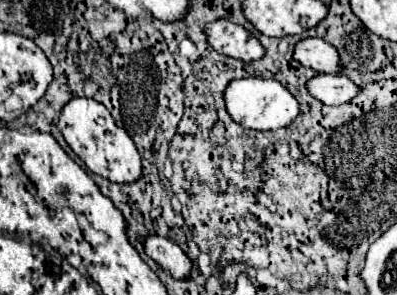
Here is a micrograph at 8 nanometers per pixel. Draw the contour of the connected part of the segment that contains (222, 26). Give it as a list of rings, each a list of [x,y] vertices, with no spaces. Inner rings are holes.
[[[215,19],[205,27],[205,35],[217,53],[233,59],[255,61],[265,55],[261,43],[247,29],[231,23],[229,19]]]

